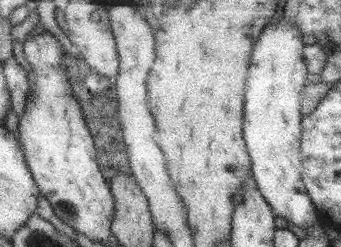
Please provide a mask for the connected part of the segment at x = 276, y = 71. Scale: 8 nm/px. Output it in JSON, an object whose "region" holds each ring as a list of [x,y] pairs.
{"region":[[[282,16],[280,21],[271,19],[272,25],[264,28],[256,39],[250,58],[250,69],[245,92],[243,112],[243,137],[251,158],[251,176],[255,178],[257,188],[266,202],[272,207],[275,216],[286,218],[290,227],[297,231],[319,222],[319,212],[303,183],[301,153],[301,111],[302,90],[308,83],[309,70],[304,59],[303,48],[309,39],[297,29],[297,24]]]}

